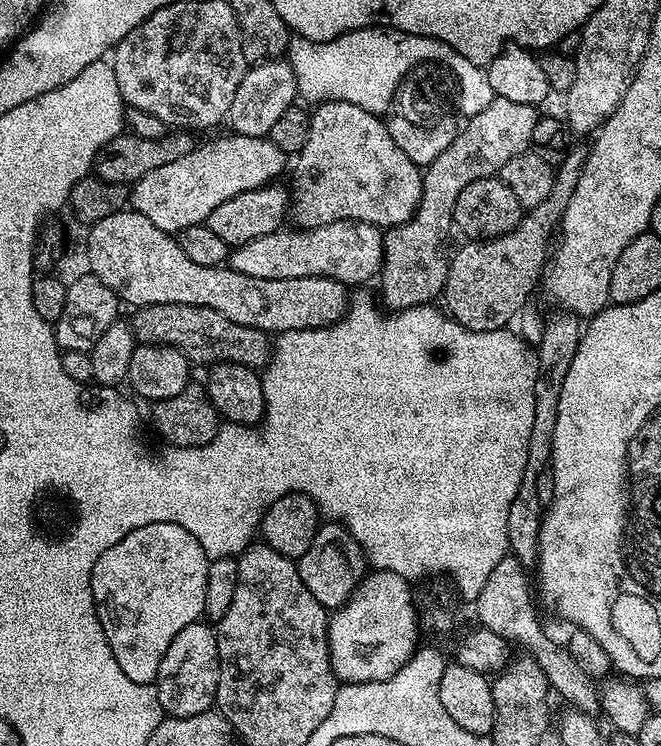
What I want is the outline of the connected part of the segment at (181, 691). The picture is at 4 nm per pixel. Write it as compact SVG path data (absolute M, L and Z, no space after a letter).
M204 622L186 626L166 650L154 681L159 705L165 715L170 718L193 717L209 711L216 699L219 669L215 631Z

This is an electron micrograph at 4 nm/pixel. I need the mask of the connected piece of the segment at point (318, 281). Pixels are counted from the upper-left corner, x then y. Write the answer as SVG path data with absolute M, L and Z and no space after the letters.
M135 210L110 214L110 218L102 218L87 232L91 275L113 288L125 305L206 306L226 314L230 322L242 322L242 326L254 326L269 334L325 328L338 323L350 307L349 289L325 276L267 280L238 274L230 266L198 266L198 262L186 258L186 250L182 250L173 233L158 230L150 218Z

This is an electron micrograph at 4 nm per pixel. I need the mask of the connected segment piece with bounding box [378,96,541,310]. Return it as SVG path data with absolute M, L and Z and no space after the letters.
M495 97L490 102L490 106L486 106L486 110L467 117L465 124L468 125L465 128L463 125L457 131L454 142L450 142L450 146L446 146L446 150L442 150L442 154L438 154L438 158L434 158L434 162L427 164L423 169L421 201L418 202L415 214L412 215L411 220L389 228L383 233L384 265L380 268L378 285L380 284L381 297L379 296L379 299L382 304L382 299L384 299L383 307L385 309L399 310L416 308L419 304L432 304L435 296L437 299L443 293L449 261L446 252L444 256L444 243L447 242L448 235L454 232L452 207L458 194L462 194L462 190L466 190L466 186L470 186L470 182L487 176L496 176L502 170L502 166L506 166L506 162L510 162L510 158L529 151L532 146L534 126L540 121L540 118L541 113L535 104L510 102L507 98Z

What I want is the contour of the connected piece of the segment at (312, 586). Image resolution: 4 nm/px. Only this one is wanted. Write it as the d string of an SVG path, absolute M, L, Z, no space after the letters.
M323 523L309 550L300 557L297 568L303 584L326 610L335 610L349 599L366 574L366 554L345 526Z

